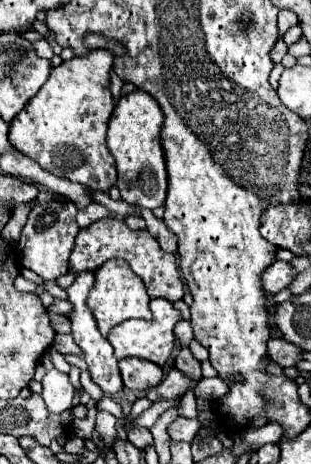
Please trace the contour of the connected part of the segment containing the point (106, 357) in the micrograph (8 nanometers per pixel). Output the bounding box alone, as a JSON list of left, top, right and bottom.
[65,273,123,395]

